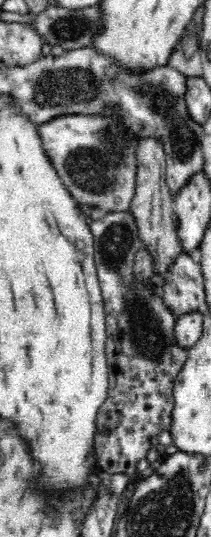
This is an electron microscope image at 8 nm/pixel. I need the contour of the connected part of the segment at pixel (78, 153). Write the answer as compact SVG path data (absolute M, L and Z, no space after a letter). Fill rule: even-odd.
M78 114L72 116L61 116L54 119L53 121L48 121L48 123L40 124L39 133L41 134L41 137L43 137L45 151L47 151L47 154L49 155L49 157L51 157L52 164L55 166L56 171L58 171L58 175L61 177L61 179L63 179L64 185L66 185L67 189L71 191L71 195L75 198L76 202L78 202L80 205L85 205L89 209L90 218L99 218L100 216L103 216L104 214L110 212L117 212L118 210L128 210L130 208L130 205L135 197L135 190L137 189L137 175L139 167L137 154L139 153L141 139L133 132L125 128L124 125L121 125L119 119L115 119L114 116L108 117L100 115L92 116ZM113 138L120 138L120 140L122 140L122 147L120 147L120 149L115 147L115 143L113 143Z

